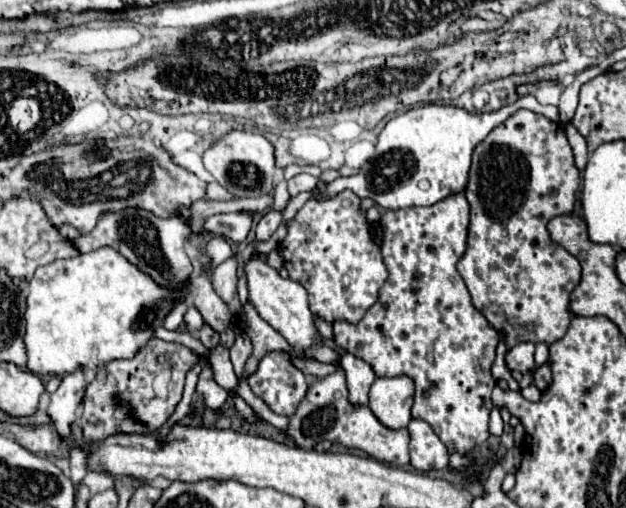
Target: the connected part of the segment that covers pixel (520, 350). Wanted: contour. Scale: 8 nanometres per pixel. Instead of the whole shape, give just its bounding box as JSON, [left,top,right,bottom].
[506,341,536,373]

